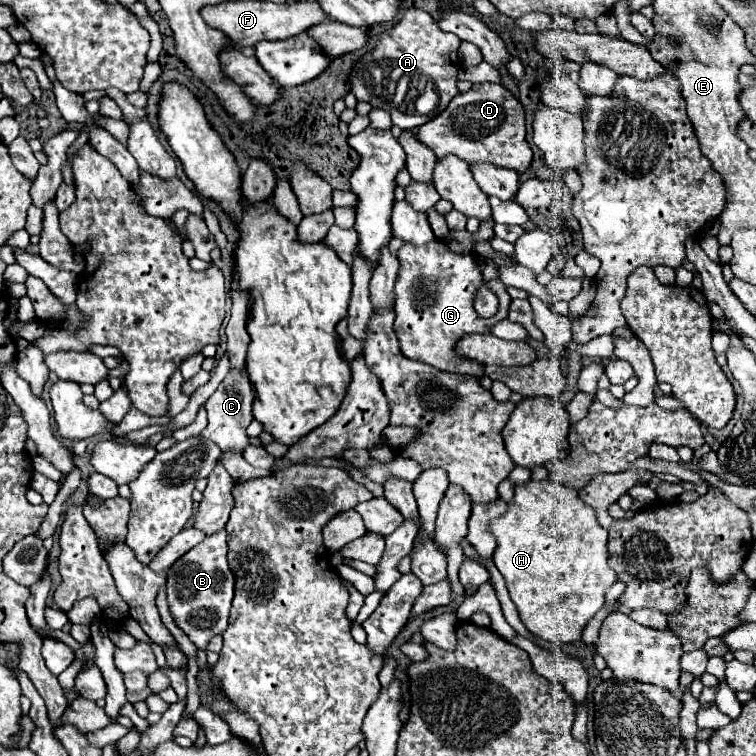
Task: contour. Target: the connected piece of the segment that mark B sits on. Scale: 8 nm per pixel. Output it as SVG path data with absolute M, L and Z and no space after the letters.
M220 530L218 534L208 536L204 542L188 550L168 570L166 590L170 612L174 622L188 634L198 650L204 650L208 640L216 634L222 634L228 626L228 614L234 598L234 574L228 566L226 550L226 530Z

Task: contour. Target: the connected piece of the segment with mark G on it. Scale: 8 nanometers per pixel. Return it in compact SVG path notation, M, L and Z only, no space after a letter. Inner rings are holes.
M432 240L424 246L412 246L404 244L398 252L400 270L398 280L394 286L396 302L394 302L394 332L400 340L400 350L406 358L422 360L438 370L446 372L458 372L458 374L472 374L476 378L482 378L482 366L474 360L462 358L454 352L454 344L470 334L486 334L490 326L506 318L510 296L506 292L506 286L498 280L484 282L478 260L474 254L458 256L446 248L444 242ZM486 286L498 296L498 312L492 318L480 318L474 310L474 298L478 294L478 288Z

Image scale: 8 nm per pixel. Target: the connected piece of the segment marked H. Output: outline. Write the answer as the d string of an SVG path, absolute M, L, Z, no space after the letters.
M532 480L526 486L514 488L514 502L508 512L490 524L498 540L494 564L506 580L512 602L518 608L524 626L538 638L548 642L576 642L582 638L584 626L604 606L606 590L618 582L618 576L608 566L608 532L598 524L592 506L578 498L574 488L554 480Z

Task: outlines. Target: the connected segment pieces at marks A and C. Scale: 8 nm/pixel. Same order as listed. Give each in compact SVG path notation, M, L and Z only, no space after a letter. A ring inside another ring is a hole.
M414 6L406 8L404 18L392 28L384 30L376 46L354 62L348 78L350 92L358 102L368 102L374 108L384 108L386 112L390 112L394 126L402 130L414 130L444 112L450 100L458 94L458 46L458 36L442 32L428 12ZM430 82L434 84L434 92L438 94L436 108L428 114L418 114L416 100L424 94Z
M230 372L206 402L208 426L200 432L200 436L206 440L212 440L222 450L222 454L226 454L226 452L242 454L242 450L250 444L246 428L254 420L252 402L254 402L254 394L252 394L252 386L250 386L248 376L244 372L242 374Z

